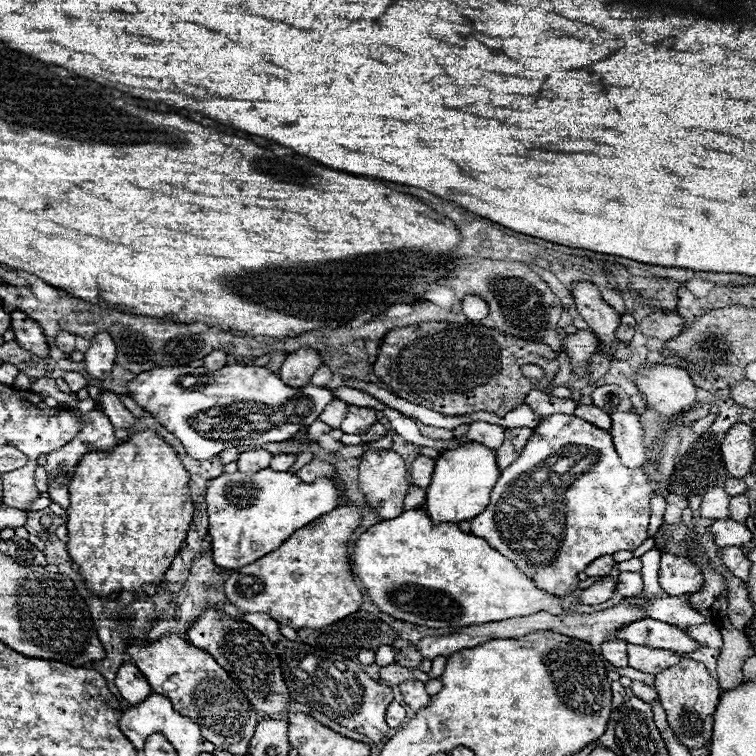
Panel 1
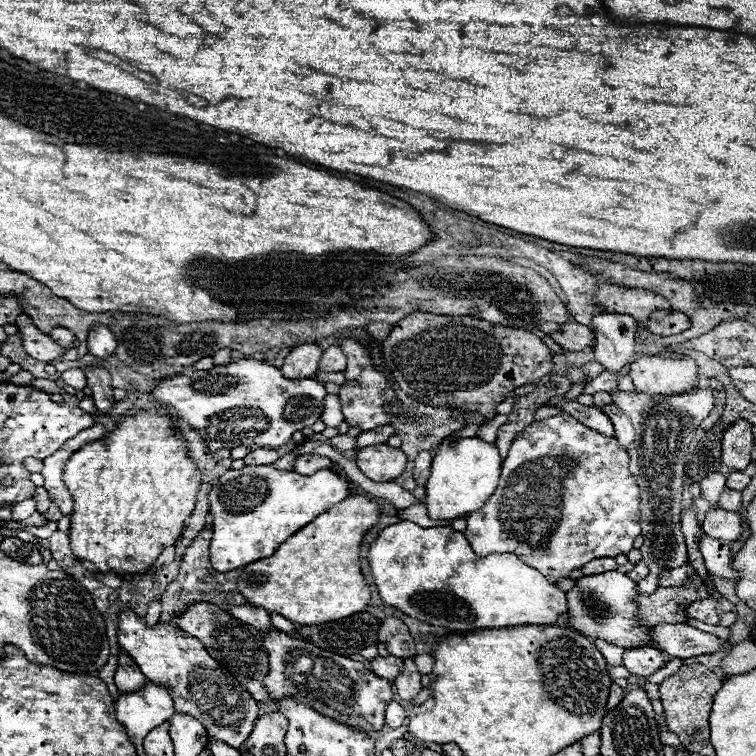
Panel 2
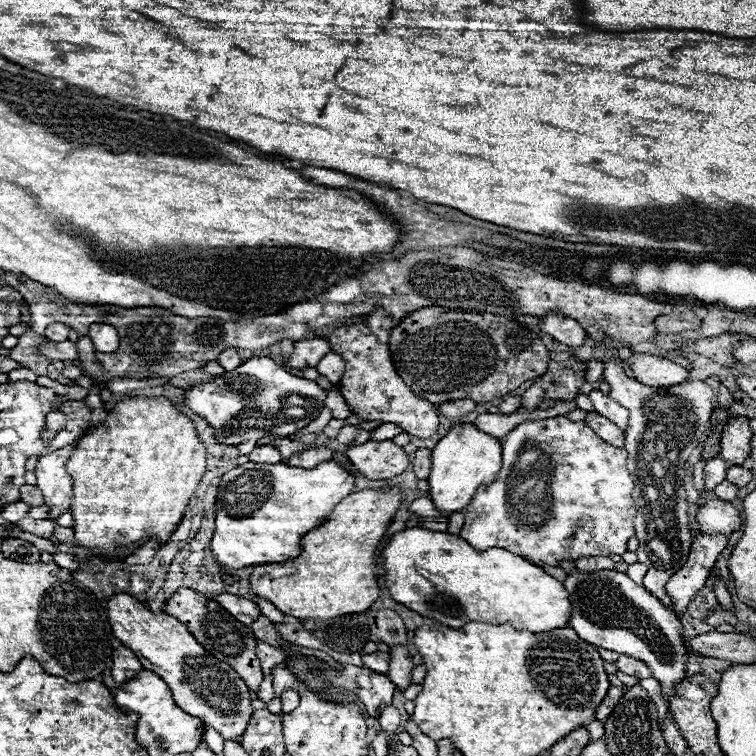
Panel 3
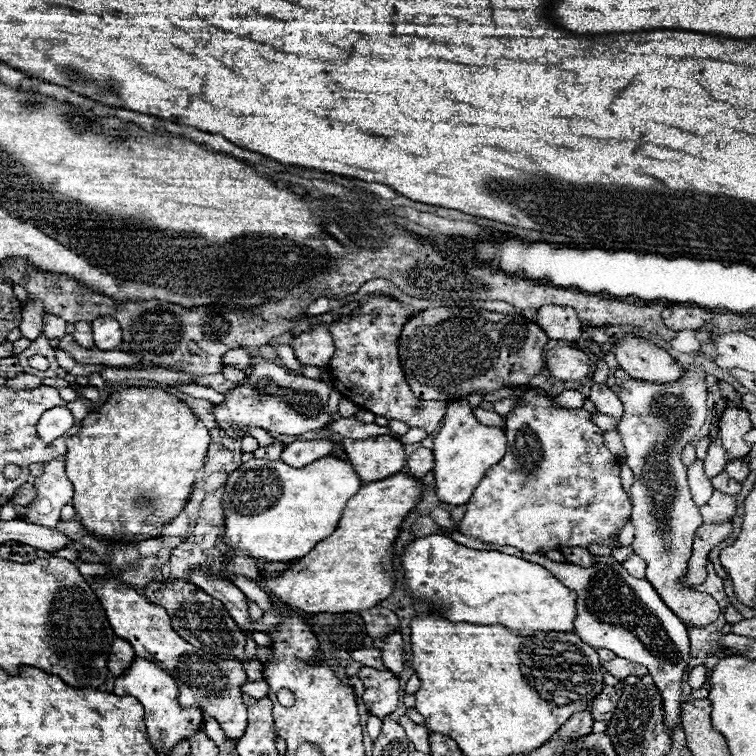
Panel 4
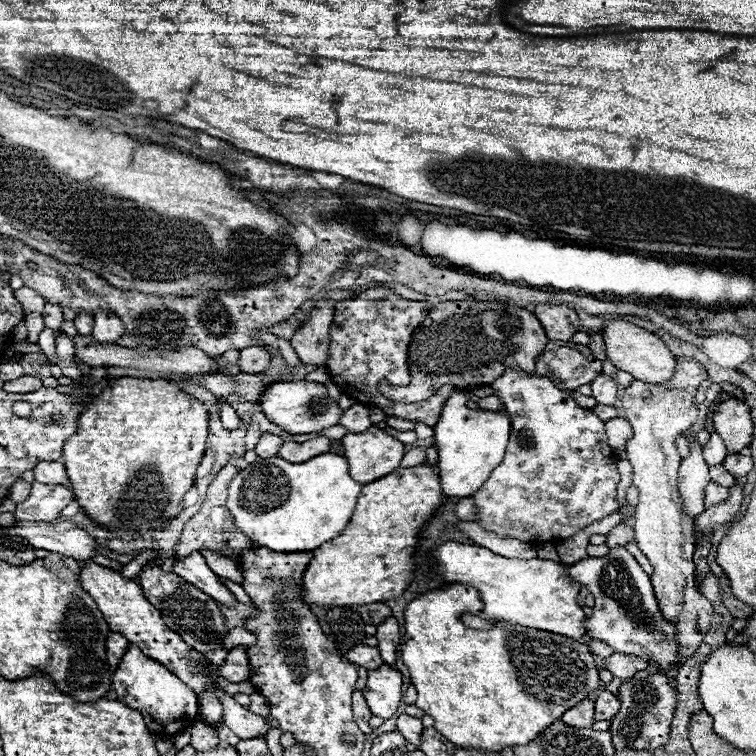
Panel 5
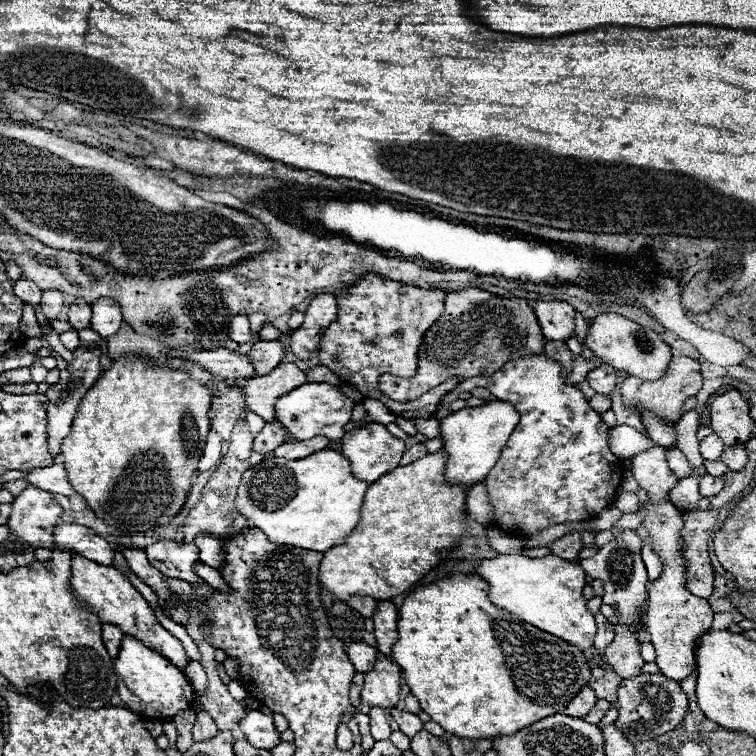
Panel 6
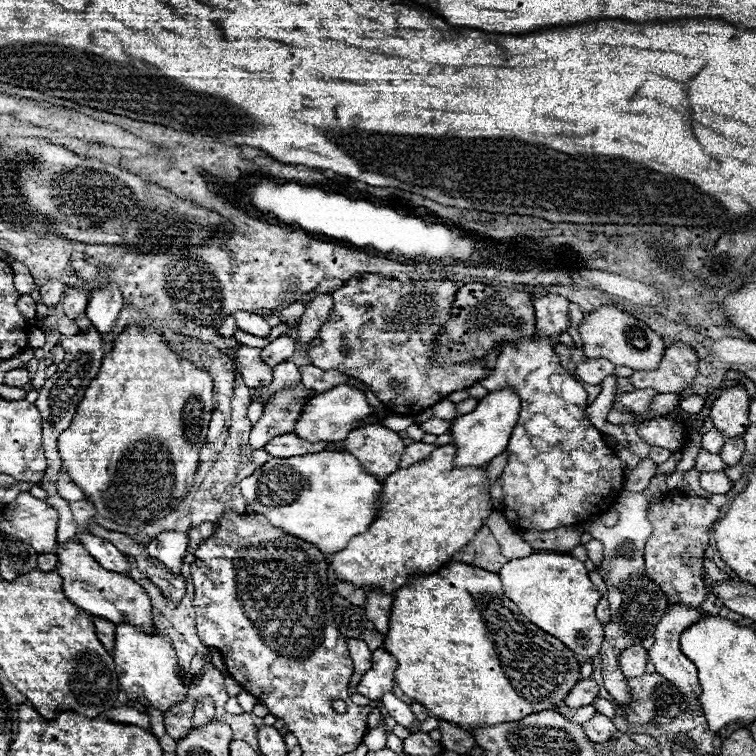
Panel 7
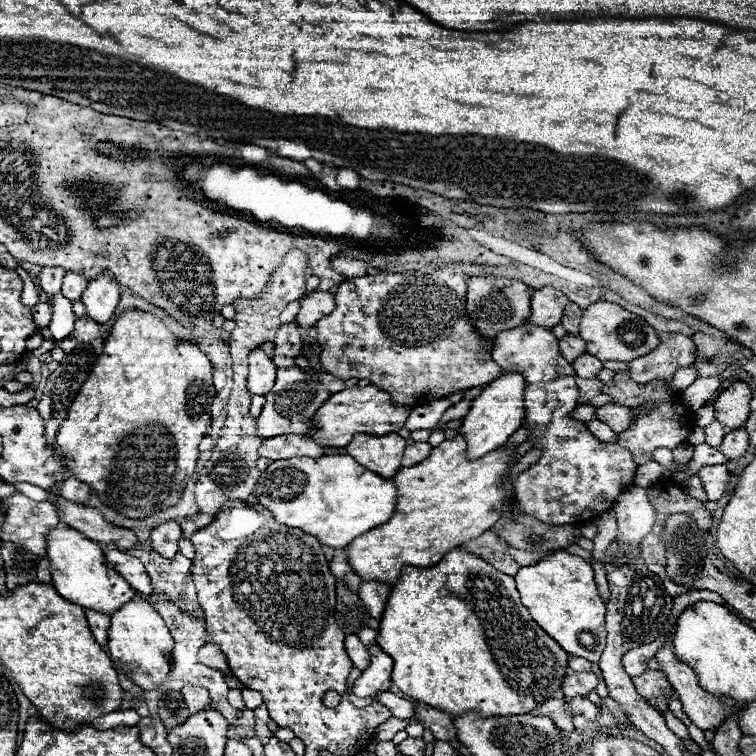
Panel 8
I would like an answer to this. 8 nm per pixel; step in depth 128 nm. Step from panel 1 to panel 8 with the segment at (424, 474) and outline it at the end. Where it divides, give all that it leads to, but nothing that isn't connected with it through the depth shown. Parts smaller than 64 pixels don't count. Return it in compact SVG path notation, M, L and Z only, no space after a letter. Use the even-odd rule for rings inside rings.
M412 442L410 446L406 446L404 456L402 456L402 466L414 466L422 460L426 460L432 452L432 446L428 442Z

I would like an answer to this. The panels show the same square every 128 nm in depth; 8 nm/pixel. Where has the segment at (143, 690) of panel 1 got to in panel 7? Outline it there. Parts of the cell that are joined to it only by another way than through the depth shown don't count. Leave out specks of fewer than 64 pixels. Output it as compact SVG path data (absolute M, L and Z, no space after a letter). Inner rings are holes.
M94 618L96 624L96 634L100 638L100 642L104 644L104 648L112 654L114 652L114 636L116 636L116 624L112 624L110 620L104 618Z

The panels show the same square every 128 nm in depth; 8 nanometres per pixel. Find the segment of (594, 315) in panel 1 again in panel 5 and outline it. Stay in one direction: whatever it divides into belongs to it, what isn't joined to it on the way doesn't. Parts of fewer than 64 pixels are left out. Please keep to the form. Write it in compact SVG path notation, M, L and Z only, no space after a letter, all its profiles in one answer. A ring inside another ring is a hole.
M682 358L678 360L678 372L674 372L674 380L668 380L666 384L646 384L634 380L622 396L626 420L634 430L632 438L626 442L626 454L634 468L634 486L638 488L634 538L638 548L654 566L650 578L660 610L666 620L676 626L680 644L680 660L676 664L678 668L702 644L714 614L710 600L700 594L694 584L694 516L686 514L682 496L678 492L678 466L682 458L676 448L676 438L686 436L686 432L698 420L698 406L694 404L694 396L700 382L706 378L706 368L700 362Z

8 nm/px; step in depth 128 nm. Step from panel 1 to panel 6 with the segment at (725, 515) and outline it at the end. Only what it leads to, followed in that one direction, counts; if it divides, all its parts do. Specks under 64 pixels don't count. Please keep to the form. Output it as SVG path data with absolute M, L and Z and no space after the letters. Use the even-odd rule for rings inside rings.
M712 432L710 436L700 440L700 454L704 460L720 460L722 452L724 452L724 444L720 440L720 436L716 432Z

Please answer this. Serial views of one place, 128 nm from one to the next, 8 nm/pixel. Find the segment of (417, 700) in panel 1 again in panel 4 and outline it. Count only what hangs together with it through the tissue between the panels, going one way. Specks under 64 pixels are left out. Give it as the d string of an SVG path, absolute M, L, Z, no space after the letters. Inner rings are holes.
M398 632L384 638L382 660L392 674L400 674L404 670L404 646L402 644L404 644L404 640Z

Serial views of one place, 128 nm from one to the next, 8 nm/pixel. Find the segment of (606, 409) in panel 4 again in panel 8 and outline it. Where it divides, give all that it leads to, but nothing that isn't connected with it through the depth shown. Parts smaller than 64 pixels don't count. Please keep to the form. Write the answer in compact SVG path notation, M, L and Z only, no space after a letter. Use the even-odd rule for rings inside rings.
M582 354L580 358L576 358L572 362L572 366L576 370L576 376L580 376L580 378L596 378L596 374L604 368L602 362L590 354Z

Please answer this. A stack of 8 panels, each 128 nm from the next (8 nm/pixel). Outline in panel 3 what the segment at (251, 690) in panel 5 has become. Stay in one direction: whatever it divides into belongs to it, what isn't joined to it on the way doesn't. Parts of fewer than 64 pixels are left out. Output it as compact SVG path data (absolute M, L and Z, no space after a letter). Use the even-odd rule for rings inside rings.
M272 674L264 676L264 680L262 680L262 684L260 684L260 690L258 690L258 700L268 702L270 698L274 698L274 690L272 690Z

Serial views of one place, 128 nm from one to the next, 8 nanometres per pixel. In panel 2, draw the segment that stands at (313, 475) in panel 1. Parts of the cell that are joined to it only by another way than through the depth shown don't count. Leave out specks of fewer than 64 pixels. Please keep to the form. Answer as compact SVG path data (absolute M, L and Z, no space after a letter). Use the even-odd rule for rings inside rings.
M302 454L296 458L296 472L300 472L302 476L312 476L316 474L318 470L324 470L324 468L330 468L332 462L324 456L318 456L318 454Z

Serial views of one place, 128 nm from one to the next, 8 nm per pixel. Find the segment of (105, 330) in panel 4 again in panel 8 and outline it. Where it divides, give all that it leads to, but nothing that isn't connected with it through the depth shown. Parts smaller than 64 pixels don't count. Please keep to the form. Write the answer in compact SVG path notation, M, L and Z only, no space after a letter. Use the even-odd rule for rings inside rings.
M104 272L102 276L88 282L86 292L82 294L82 302L92 320L106 324L114 316L114 310L120 302L120 284Z

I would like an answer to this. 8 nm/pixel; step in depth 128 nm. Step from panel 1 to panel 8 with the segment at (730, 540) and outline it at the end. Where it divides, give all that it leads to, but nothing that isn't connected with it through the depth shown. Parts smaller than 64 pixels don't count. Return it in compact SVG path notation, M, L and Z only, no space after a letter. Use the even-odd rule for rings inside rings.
M726 464L706 466L698 472L698 476L704 484L704 492L706 492L708 500L720 500L722 494L726 492L726 484L730 480L730 472L728 472Z

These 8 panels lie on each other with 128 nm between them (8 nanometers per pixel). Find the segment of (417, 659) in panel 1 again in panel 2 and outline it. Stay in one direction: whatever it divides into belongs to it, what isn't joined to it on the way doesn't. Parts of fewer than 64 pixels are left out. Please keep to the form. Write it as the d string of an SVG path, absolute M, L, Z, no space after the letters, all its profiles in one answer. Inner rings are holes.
M398 618L382 620L378 638L380 638L380 642L386 644L386 648L392 656L398 656L398 658L414 658L416 656L414 640L412 640L406 624Z

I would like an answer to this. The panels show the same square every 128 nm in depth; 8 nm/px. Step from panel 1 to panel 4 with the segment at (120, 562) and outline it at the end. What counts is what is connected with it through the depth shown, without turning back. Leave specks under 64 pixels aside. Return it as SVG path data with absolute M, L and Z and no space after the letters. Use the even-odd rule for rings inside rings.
M118 388L118 392L114 392L108 402L104 406L100 406L96 412L92 412L90 416L86 416L82 420L80 430L76 432L76 436L70 436L68 440L68 452L66 452L66 474L70 478L70 482L74 484L74 498L72 504L76 508L76 514L82 518L82 526L86 532L102 536L104 540L112 540L114 536L122 534L124 524L128 522L140 522L140 524L152 524L152 526L166 526L170 524L186 506L186 500L190 498L192 486L196 482L196 474L202 470L204 466L204 458L208 452L208 444L210 444L210 436L208 430L204 428L204 424L194 416L194 412L176 396L160 390L160 388Z

